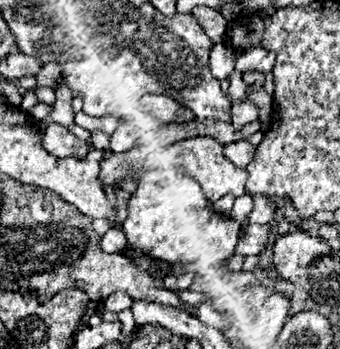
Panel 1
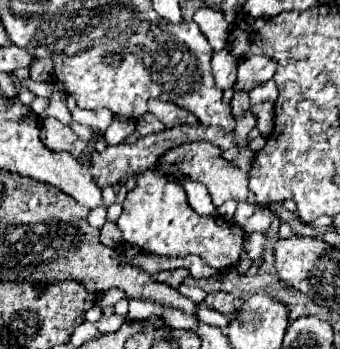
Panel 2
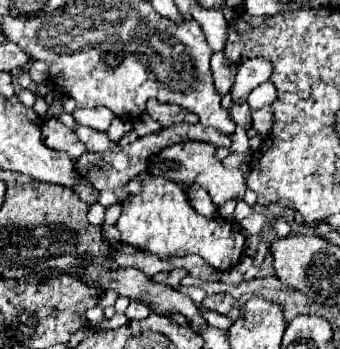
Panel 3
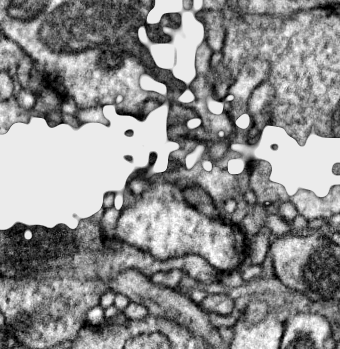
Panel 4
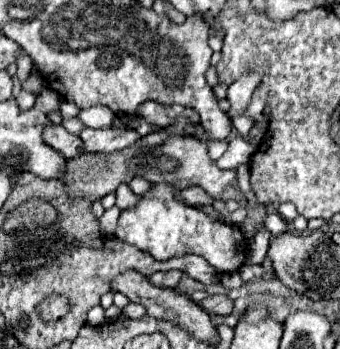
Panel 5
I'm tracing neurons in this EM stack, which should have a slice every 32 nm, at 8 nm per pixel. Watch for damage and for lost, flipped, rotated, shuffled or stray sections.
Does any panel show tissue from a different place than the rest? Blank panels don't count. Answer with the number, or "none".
none

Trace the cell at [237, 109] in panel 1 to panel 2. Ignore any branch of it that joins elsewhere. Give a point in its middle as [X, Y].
[243, 127]

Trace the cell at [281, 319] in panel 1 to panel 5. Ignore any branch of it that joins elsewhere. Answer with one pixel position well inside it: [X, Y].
[255, 348]

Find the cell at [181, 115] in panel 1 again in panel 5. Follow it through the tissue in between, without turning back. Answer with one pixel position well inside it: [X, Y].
[157, 115]

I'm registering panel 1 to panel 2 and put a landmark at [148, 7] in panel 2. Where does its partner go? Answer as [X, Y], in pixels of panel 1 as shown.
[144, 1]

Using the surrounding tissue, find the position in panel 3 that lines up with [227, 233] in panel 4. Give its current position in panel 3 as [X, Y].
[227, 233]

